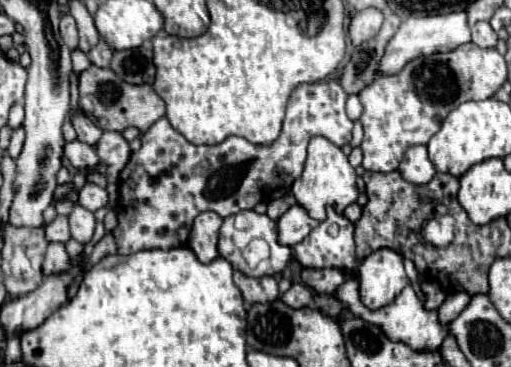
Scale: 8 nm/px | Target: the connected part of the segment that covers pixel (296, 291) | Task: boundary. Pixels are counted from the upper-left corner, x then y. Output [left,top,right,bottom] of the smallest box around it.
[281,284,313,308]

